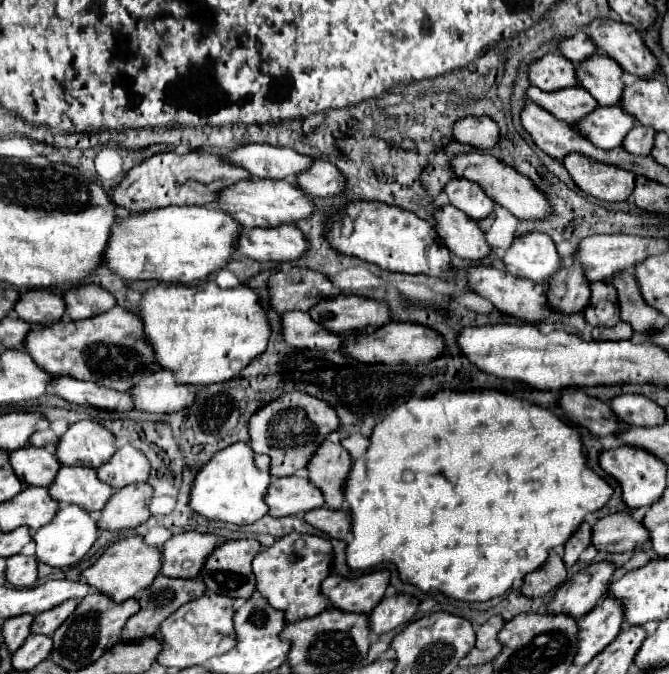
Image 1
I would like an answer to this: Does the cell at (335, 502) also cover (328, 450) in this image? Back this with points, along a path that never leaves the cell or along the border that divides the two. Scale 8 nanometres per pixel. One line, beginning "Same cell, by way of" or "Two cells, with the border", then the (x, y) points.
Same cell, by way of (334, 465)

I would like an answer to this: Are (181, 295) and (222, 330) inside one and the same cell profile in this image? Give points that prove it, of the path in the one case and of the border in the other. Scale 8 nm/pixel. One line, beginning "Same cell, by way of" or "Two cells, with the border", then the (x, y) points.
Same cell, by way of (177, 313), (210, 321)

